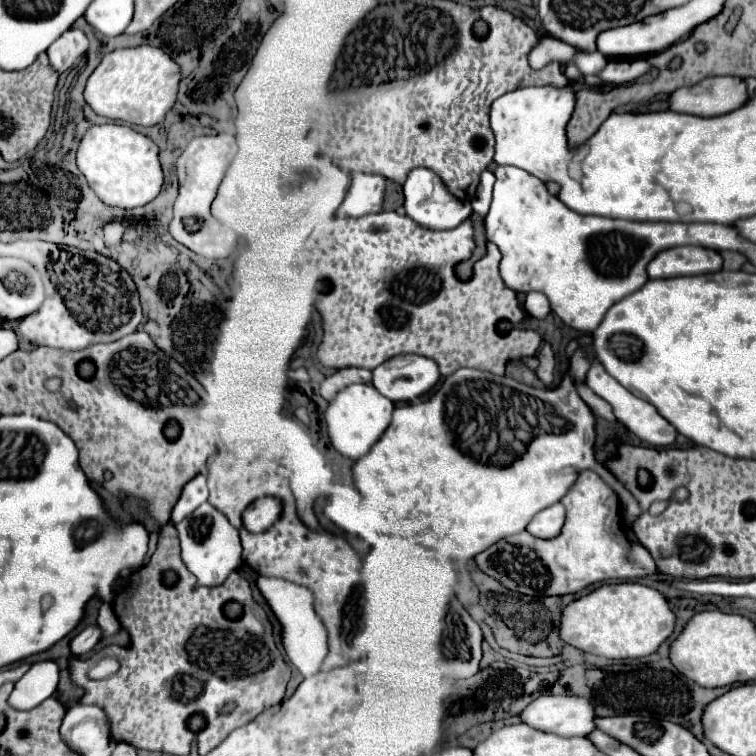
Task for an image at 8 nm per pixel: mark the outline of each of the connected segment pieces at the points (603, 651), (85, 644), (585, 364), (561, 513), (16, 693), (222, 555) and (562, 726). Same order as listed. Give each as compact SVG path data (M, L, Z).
M635 582L603 584L591 594L573 600L563 608L559 622L559 638L573 648L603 656L603 658L639 658L653 654L665 642L675 626L675 614L669 610L667 600L653 588Z
M89 624L89 626L85 626L85 628L73 638L73 642L71 642L73 654L75 654L75 656L81 656L81 654L89 652L89 650L101 640L101 636L103 636L103 630L101 630L99 624Z
M577 350L577 352L571 356L571 376L573 376L573 380L575 380L575 382L583 382L587 370L589 370L589 360L585 358L585 352Z
M553 504L549 508L543 508L533 516L533 520L527 526L527 532L537 538L555 538L561 532L561 526L565 522L565 508L563 504Z
M51 660L37 662L15 684L9 696L9 706L15 710L31 710L39 706L43 700L51 698L51 694L57 688L57 682L59 682L57 664Z
M209 502L201 504L191 516L177 524L181 540L181 558L185 566L197 576L203 586L221 584L231 572L242 566L242 545L239 530L229 524L229 520Z
M539 696L519 718L535 730L557 736L587 736L595 730L593 708L579 696Z

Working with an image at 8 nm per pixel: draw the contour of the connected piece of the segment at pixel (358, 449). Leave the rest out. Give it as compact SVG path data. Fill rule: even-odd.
M351 384L343 388L327 406L325 410L325 422L327 422L327 434L337 452L343 456L357 460L365 456L371 446L379 440L379 436L385 432L385 428L391 422L393 402L385 396L381 396L375 386L371 384Z

